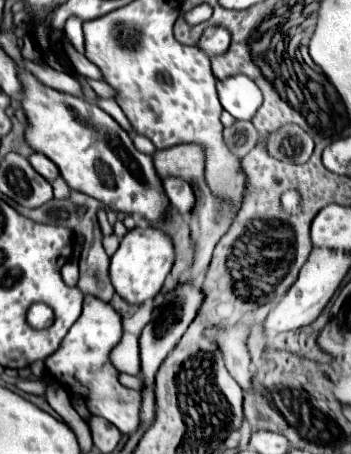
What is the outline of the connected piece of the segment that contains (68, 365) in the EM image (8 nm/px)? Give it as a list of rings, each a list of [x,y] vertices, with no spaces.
[[[84,296],[84,310],[72,330],[68,332],[68,338],[60,344],[56,354],[52,354],[46,360],[46,370],[62,384],[68,386],[68,382],[78,382],[78,386],[68,386],[72,402],[82,402],[90,408],[92,414],[106,418],[110,424],[114,424],[122,434],[134,434],[140,426],[140,392],[128,390],[122,384],[116,386],[112,382],[112,376],[118,374],[118,370],[110,364],[110,350],[120,342],[122,338],[122,318],[120,314],[104,300],[96,296]]]

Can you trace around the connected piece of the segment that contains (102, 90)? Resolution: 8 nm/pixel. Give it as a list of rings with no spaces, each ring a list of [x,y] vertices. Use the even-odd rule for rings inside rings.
[[[88,77],[84,78],[97,95],[112,99],[116,95],[116,91],[110,85],[106,84],[106,82],[93,80]]]

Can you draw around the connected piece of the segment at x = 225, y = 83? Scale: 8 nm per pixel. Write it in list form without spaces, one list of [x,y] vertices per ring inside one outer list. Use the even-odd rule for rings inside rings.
[[[236,74],[226,80],[220,80],[218,96],[224,110],[230,112],[236,120],[250,120],[264,102],[262,90],[246,74]]]

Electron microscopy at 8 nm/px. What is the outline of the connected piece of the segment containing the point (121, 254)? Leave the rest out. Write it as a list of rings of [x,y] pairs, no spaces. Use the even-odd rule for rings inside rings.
[[[132,228],[128,230],[128,234],[122,238],[120,248],[116,250],[116,254],[110,260],[110,278],[114,284],[114,290],[128,300],[130,304],[142,304],[148,298],[154,298],[166,276],[170,274],[170,268],[174,264],[174,244],[172,238],[162,232],[160,228]]]

